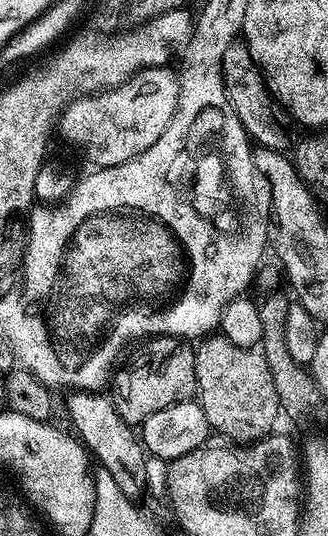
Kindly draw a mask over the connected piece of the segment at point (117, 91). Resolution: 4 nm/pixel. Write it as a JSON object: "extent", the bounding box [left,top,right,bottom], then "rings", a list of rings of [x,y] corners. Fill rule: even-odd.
{"extent":[57,66,179,168],"rings":[[[170,66],[145,67],[133,77],[129,77],[120,87],[81,95],[72,99],[63,108],[57,119],[57,135],[60,135],[71,147],[76,147],[96,168],[121,165],[149,149],[161,133],[165,133],[165,125],[173,121],[173,113],[179,100],[179,76]]]}

